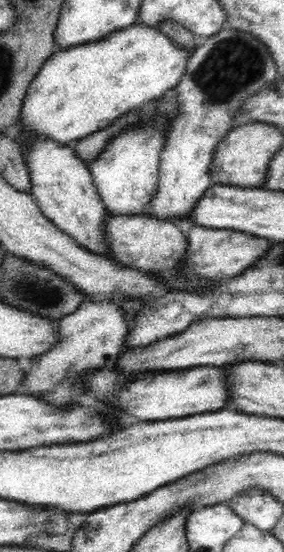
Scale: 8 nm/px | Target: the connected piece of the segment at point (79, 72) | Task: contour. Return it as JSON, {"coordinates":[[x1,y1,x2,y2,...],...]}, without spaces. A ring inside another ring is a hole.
{"coordinates":[[140,22,114,30,108,37,88,45,69,47,54,52,44,63,40,73,30,82,23,107,19,115,22,122,19,145,27,146,34,138,52,139,62,145,72,145,108,128,131,110,144,107,146,103,158,100,165,94,170,95,185,75,192,52,174,44,159,29,144,26]]}

